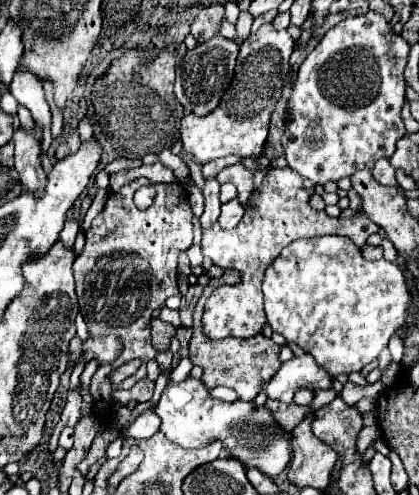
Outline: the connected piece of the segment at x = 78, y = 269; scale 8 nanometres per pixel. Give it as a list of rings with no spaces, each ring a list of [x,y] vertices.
[[[139,178],[139,180],[123,186],[119,192],[109,194],[107,204],[95,216],[95,220],[91,222],[91,228],[87,230],[87,242],[85,242],[83,252],[77,256],[77,260],[73,264],[79,306],[81,306],[81,314],[83,314],[85,322],[87,322],[89,334],[91,336],[117,334],[125,342],[123,354],[115,362],[99,366],[93,376],[93,382],[91,382],[94,411],[101,415],[106,415],[106,412],[110,410],[111,395],[117,388],[113,382],[109,382],[111,372],[115,372],[125,362],[139,358],[141,366],[135,376],[137,376],[137,380],[138,376],[141,379],[147,376],[147,362],[157,356],[157,350],[151,344],[151,312],[161,308],[167,298],[177,294],[177,256],[179,256],[179,252],[187,250],[193,242],[193,226],[191,226],[193,212],[189,208],[187,190],[177,182],[175,184],[157,184],[155,186],[155,190],[157,190],[155,204],[147,210],[139,210],[133,202],[133,196],[141,186],[149,186],[149,184],[151,182],[147,178]]]

